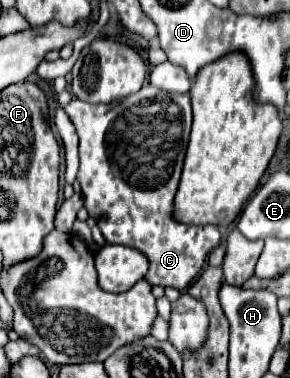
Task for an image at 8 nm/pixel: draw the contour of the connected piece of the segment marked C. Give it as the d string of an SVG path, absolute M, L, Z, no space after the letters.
M143 85L137 93L125 97L123 101L117 101L117 103L109 103L109 105L91 105L91 103L85 103L85 101L79 101L79 99L71 99L69 105L63 107L65 113L69 115L69 119L73 121L75 129L77 129L77 135L79 135L79 157L81 157L81 167L79 167L79 173L77 173L77 179L81 183L81 193L83 193L83 201L85 201L85 209L89 211L89 215L97 221L97 227L101 229L103 237L107 243L111 245L127 245L127 247L133 247L137 251L141 251L143 255L147 255L149 259L149 271L145 275L145 279L151 283L151 285L161 285L161 287L175 287L175 289L187 289L191 285L191 281L199 275L203 263L205 263L205 257L207 253L219 245L221 241L221 233L217 227L211 227L211 225L205 225L205 227L195 227L195 225L183 225L183 223L177 223L173 221L171 217L171 211L173 211L173 199L175 199L175 193L177 193L177 185L179 185L179 175L181 175L181 167L183 167L183 159L185 159L185 149L187 149L187 141L189 141L189 131L191 131L191 99L189 99L189 93L169 93L169 91L159 91L157 87L151 87L151 85Z

